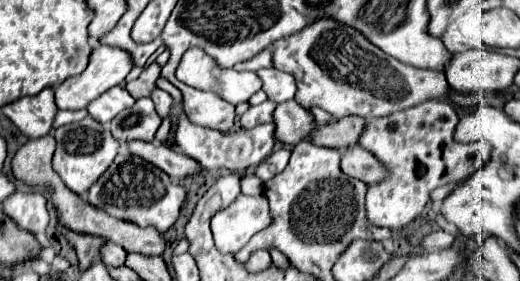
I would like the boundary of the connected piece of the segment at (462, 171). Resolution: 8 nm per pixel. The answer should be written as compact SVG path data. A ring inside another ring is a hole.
M428 101L412 109L392 113L388 117L366 121L366 127L358 139L358 145L370 151L388 169L388 175L382 181L370 185L366 193L366 217L372 225L402 229L422 213L422 209L430 201L430 193L436 187L462 181L488 163L490 145L454 145L452 135L454 135L456 123L458 123L458 115L454 113L452 105L448 105L446 101Z

